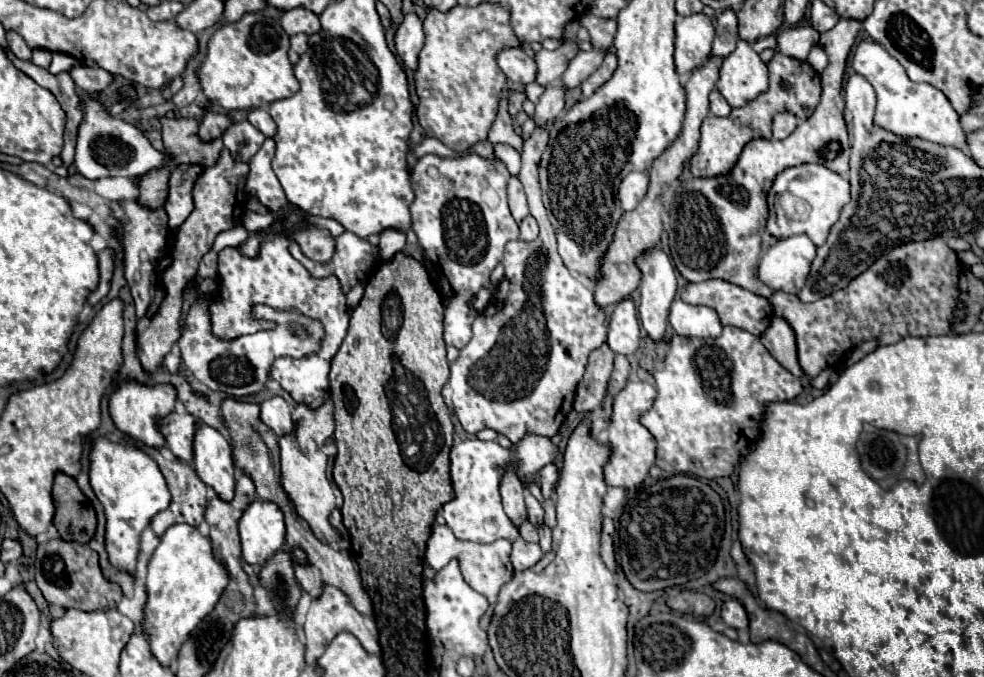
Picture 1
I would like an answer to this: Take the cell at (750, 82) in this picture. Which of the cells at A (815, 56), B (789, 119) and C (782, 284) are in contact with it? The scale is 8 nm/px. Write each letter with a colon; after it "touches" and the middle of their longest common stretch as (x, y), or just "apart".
A: apart
B: apart
C: apart

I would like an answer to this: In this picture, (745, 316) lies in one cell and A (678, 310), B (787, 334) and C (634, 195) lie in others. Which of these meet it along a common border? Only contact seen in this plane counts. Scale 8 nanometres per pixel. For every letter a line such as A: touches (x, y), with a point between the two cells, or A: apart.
A: touches (702, 305)
B: touches (767, 327)
C: apart

